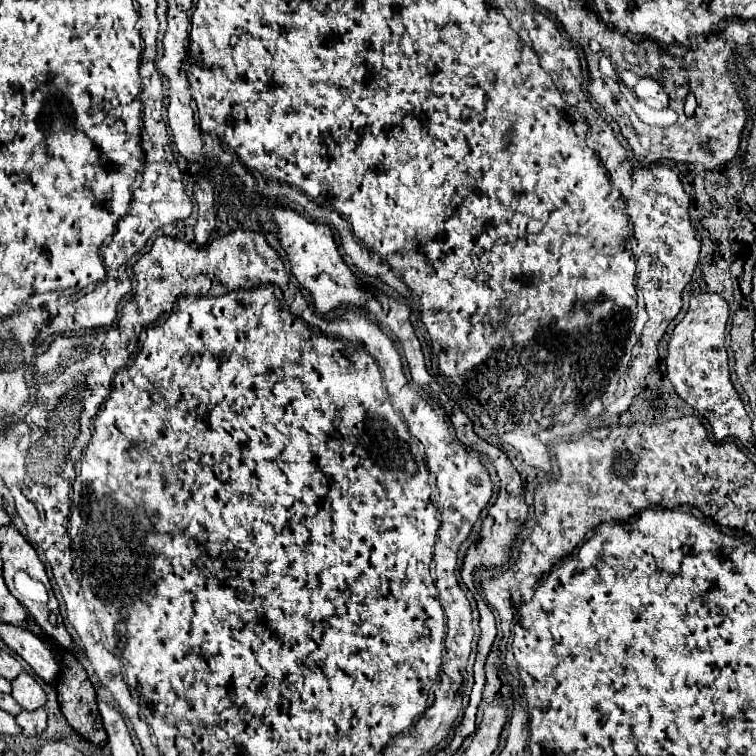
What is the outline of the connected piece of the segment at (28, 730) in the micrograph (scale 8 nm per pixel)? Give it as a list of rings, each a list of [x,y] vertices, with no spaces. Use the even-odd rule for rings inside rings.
[[[35,709],[35,711],[21,711],[17,715],[17,723],[23,727],[23,735],[33,737],[33,735],[41,735],[43,729],[47,727],[47,711]]]

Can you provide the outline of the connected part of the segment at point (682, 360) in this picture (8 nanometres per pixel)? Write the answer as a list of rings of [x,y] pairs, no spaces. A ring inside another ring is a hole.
[[[701,293],[691,297],[691,305],[683,321],[673,329],[665,359],[667,377],[677,395],[711,423],[717,441],[733,439],[733,431],[751,431],[751,419],[729,379],[729,357],[725,349],[727,319],[729,303],[721,295]]]

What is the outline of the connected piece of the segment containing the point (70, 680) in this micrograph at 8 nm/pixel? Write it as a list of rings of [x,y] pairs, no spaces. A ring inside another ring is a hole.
[[[63,653],[63,675],[57,683],[59,705],[67,723],[89,743],[97,747],[107,745],[107,735],[97,711],[95,689],[85,675],[81,663],[77,663],[73,653]]]

